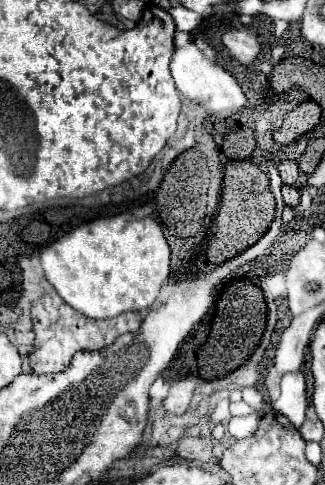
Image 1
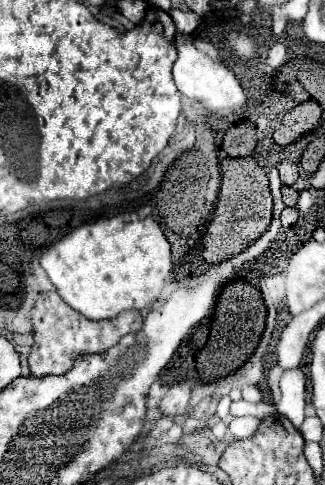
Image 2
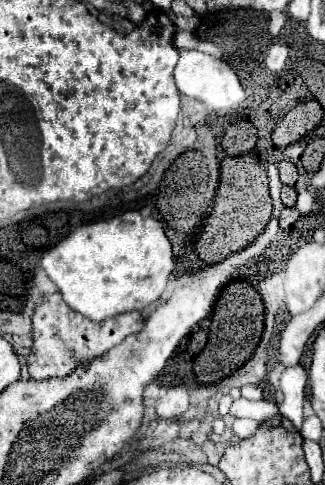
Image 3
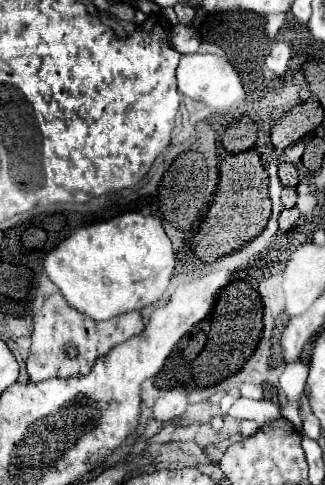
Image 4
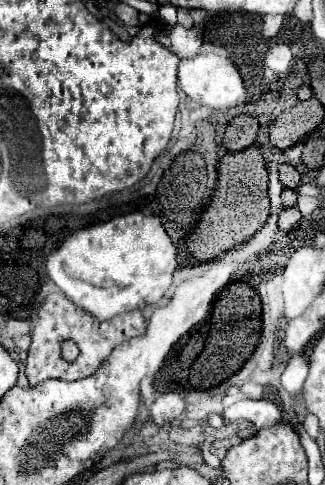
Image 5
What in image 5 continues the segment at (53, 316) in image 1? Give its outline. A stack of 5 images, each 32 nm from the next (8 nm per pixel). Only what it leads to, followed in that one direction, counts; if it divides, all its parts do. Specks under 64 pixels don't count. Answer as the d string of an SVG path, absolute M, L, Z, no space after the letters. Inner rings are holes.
M62 292L50 294L38 310L38 322L32 330L32 344L30 344L28 358L26 358L28 382L30 382L30 386L38 386L50 378L60 378L60 380L88 378L98 370L98 366L104 360L108 360L108 356L112 354L112 350L116 346L120 346L122 342L126 342L134 336L142 336L144 332L146 332L146 320L140 310L132 310L132 312L114 316L110 320L98 320L98 318L90 316L84 308L72 304ZM66 338L74 340L80 348L80 356L74 362L66 362L60 356L60 344Z

